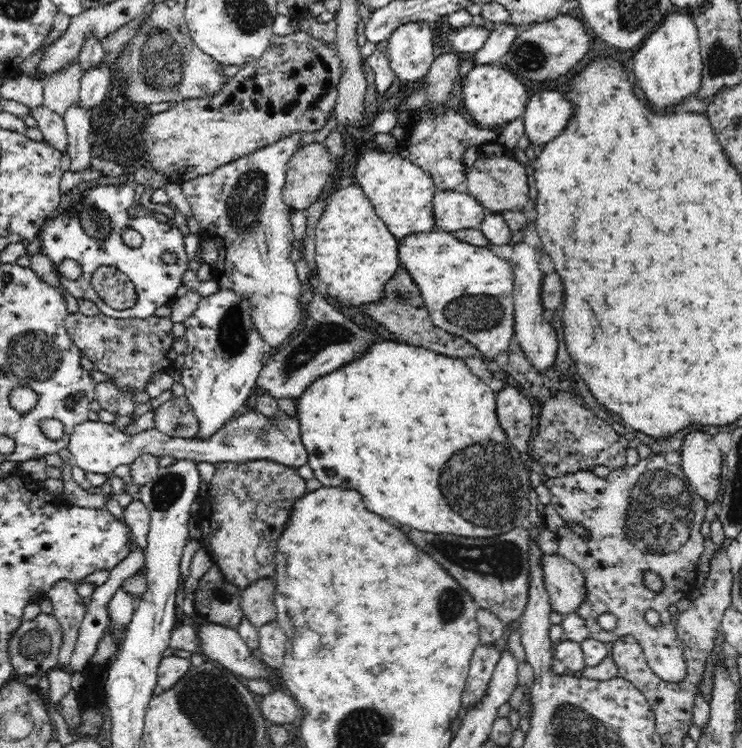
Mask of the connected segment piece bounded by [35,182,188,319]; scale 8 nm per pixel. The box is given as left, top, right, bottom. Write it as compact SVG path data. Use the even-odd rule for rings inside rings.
M126 182L122 184L106 184L106 185L96 185L86 188L78 194L76 200L72 203L72 206L64 212L56 211L56 216L52 214L51 217L44 220L44 224L40 225L39 231L35 234L35 237L40 242L39 253L46 256L52 261L52 264L60 264L64 258L74 259L84 267L84 276L80 280L66 280L65 278L59 278L59 284L65 288L74 298L77 300L91 300L100 310L101 314L107 316L108 318L150 318L150 316L155 316L154 312L160 308L160 306L168 305L173 303L179 294L183 291L182 286L182 276L186 272L188 266L188 259L186 257L186 251L184 249L184 237L180 233L180 229L175 226L174 223L168 219L160 218L155 213L145 212L138 209L137 207L137 195L139 191L138 188L128 184ZM84 211L102 211L106 217L108 217L109 229L107 230L107 235L100 239L100 237L90 237L86 234L82 225L82 212ZM130 226L134 230L138 230L143 236L143 243L137 247L130 247L124 243L122 239L122 227ZM164 254L174 254L176 259L173 264L168 264L162 259ZM104 265L114 265L118 267L125 275L129 276L129 279L135 284L136 290L138 291L138 304L130 310L116 310L110 308L93 289L91 285L91 276L94 271L97 270L99 266Z

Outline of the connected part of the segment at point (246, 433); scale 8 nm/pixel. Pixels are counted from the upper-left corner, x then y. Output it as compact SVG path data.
M248 410L246 414L236 415L226 422L219 431L212 433L208 438L173 437L156 428L128 435L117 429L113 423L88 420L75 426L67 448L71 452L71 462L80 466L86 473L101 475L114 472L120 464L132 464L144 453L157 457L173 456L177 460L213 465L219 462L243 463L258 459L274 460L292 468L307 464L307 450L301 441L297 415L286 417L281 410L276 418L266 418L257 410Z

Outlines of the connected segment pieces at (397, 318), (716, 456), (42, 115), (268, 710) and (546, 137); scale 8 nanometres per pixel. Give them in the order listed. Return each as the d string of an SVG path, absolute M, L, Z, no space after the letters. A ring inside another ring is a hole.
M399 263L396 272L383 284L381 297L377 301L361 304L359 310L369 316L373 322L386 328L390 334L394 334L394 338L402 343L416 345L417 347L426 348L427 350L457 359L464 359L467 356L483 358L467 340L450 334L434 324L434 321L430 318L428 307L424 304L424 297L420 293L420 288L414 283L412 275L408 273L408 269L402 263Z
M690 431L681 443L681 469L693 492L706 502L715 502L723 453L706 431Z
M42 106L29 108L29 115L36 121L37 127L44 134L44 140L63 153L68 150L68 136L62 117L51 109Z
M274 690L273 694L259 699L258 703L269 723L285 726L296 724L304 718L304 712L296 704L295 698L280 690Z
M538 92L529 99L522 116L530 145L541 146L555 140L567 125L572 112L570 101L560 92Z

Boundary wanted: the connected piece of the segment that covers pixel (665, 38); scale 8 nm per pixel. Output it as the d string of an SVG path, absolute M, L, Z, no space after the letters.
M670 11L657 29L648 33L634 54L633 74L638 86L658 113L664 108L678 104L700 89L703 59L700 37L692 13Z

